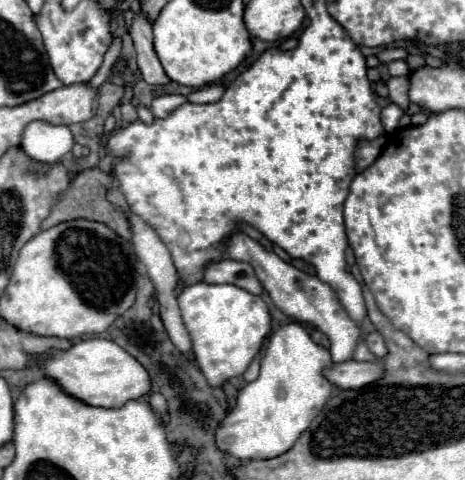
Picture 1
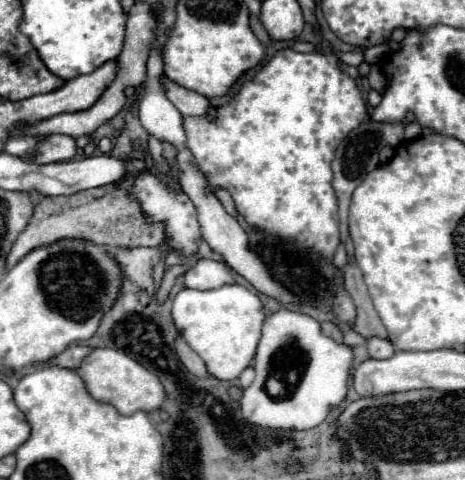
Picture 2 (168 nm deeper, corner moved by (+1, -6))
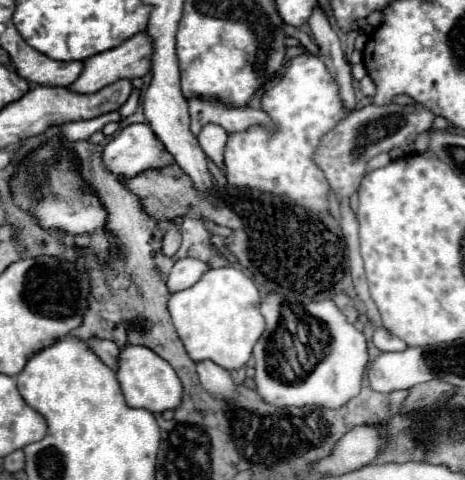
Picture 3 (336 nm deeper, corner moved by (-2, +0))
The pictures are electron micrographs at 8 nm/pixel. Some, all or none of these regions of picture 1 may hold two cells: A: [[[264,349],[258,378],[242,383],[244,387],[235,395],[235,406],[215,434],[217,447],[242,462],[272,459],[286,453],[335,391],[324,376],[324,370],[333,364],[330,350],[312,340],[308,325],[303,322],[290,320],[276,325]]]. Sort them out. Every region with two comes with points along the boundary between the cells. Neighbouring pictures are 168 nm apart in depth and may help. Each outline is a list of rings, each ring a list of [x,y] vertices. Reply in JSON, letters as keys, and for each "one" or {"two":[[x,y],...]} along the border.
{"A":"one"}

